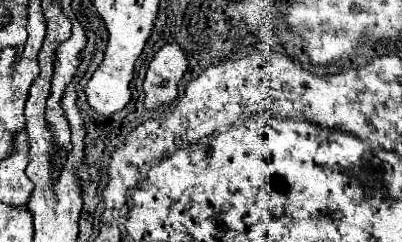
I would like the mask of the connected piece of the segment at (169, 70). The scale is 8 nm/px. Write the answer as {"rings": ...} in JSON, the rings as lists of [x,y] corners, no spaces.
{"rings":[[[172,42],[162,46],[148,64],[148,72],[144,78],[144,106],[148,110],[170,104],[178,94],[178,82],[182,80],[188,68],[188,60],[184,50]]]}

